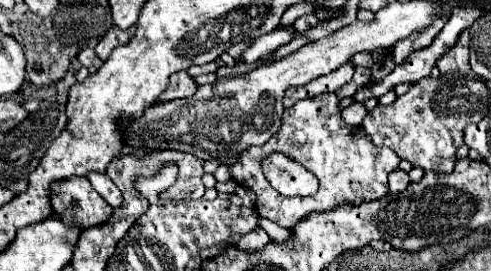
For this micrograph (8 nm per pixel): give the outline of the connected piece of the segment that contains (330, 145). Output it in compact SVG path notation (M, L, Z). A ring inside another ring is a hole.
M335 93L317 95L313 99L297 101L293 107L286 109L282 116L280 130L269 139L263 147L249 147L241 153L237 165L231 165L233 179L251 189L257 195L257 213L265 219L275 221L277 225L291 229L301 219L311 213L331 211L341 203L357 205L363 201L375 201L389 193L387 175L399 167L399 157L387 147L375 147L369 143L361 125L347 125L341 117L339 99ZM269 153L285 153L289 159L303 165L319 179L319 191L311 197L283 197L279 195L261 171L261 163Z

